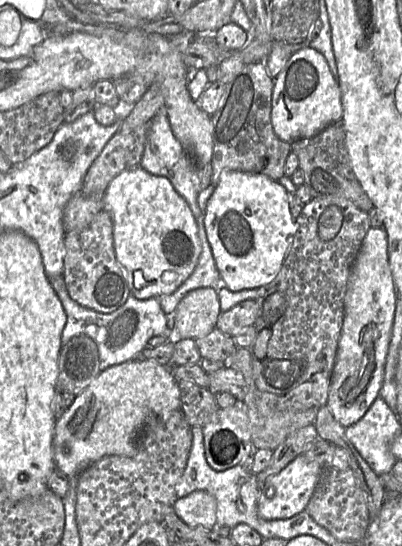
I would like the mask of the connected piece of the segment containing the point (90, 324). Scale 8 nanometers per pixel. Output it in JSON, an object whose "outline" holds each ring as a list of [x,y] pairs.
{"outline":[[[62,275],[54,276],[49,281],[67,317],[61,335],[61,344],[66,344],[73,336],[80,334],[90,337],[98,348],[100,371],[130,359],[139,358],[141,351],[147,347],[149,339],[154,336],[165,336],[168,342],[173,343],[181,340],[176,334],[176,318],[175,327],[172,329],[173,335],[167,328],[167,315],[163,312],[158,298],[139,300],[130,295],[126,302],[115,311],[101,313],[74,301],[68,294]]]}

